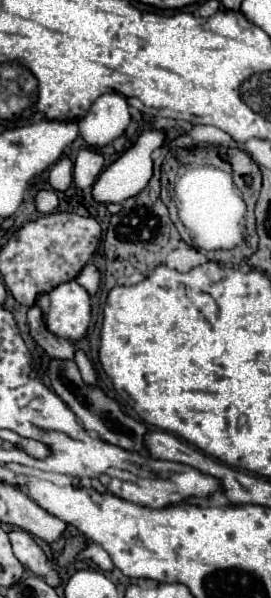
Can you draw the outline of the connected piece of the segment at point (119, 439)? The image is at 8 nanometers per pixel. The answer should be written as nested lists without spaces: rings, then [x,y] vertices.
[[[52,359],[48,363],[48,377],[52,383],[54,393],[66,403],[66,407],[80,419],[80,423],[84,425],[86,431],[96,433],[102,441],[112,443],[116,447],[122,447],[130,453],[140,453],[140,455],[148,455],[146,449],[146,433],[148,427],[142,421],[132,419],[130,415],[126,415],[120,407],[120,403],[112,397],[108,397],[98,385],[86,385],[80,377],[80,371],[76,367],[76,363],[72,359]]]

